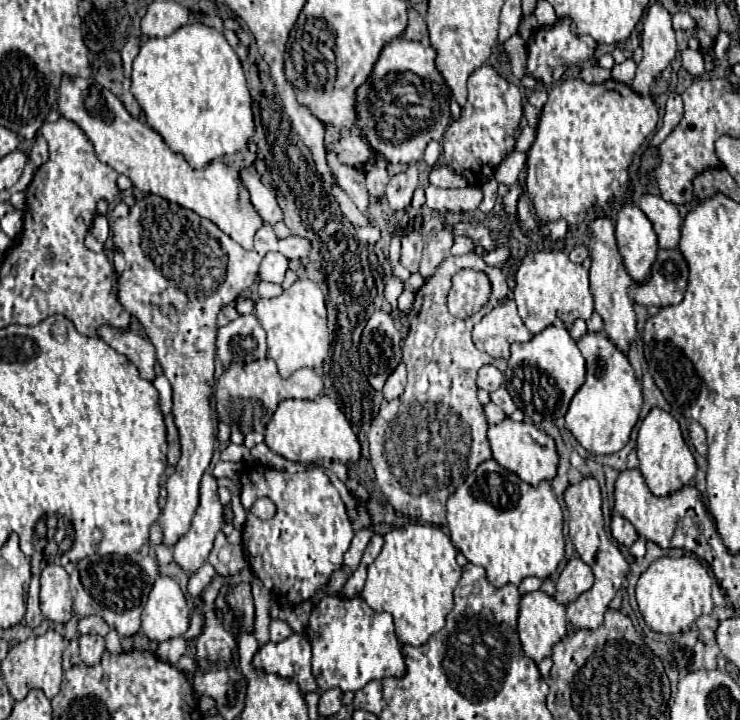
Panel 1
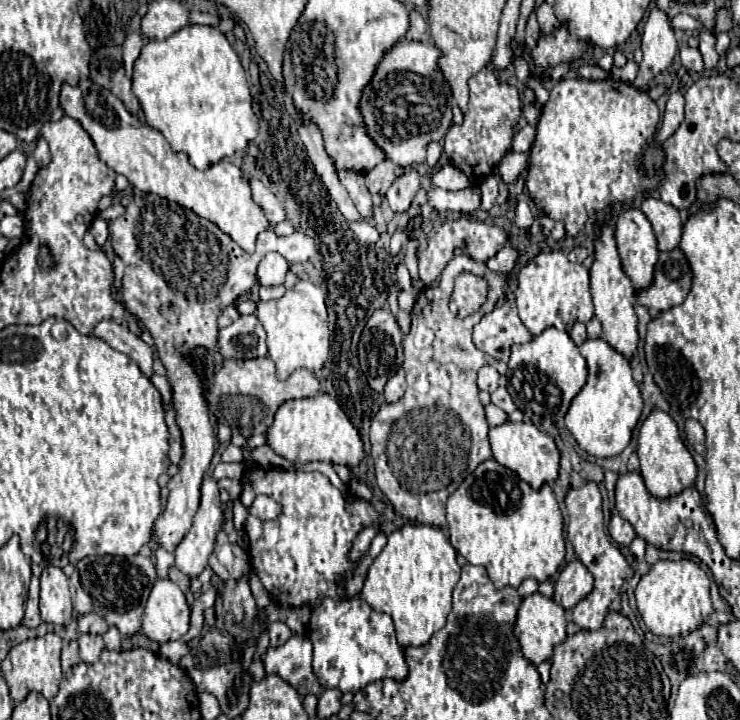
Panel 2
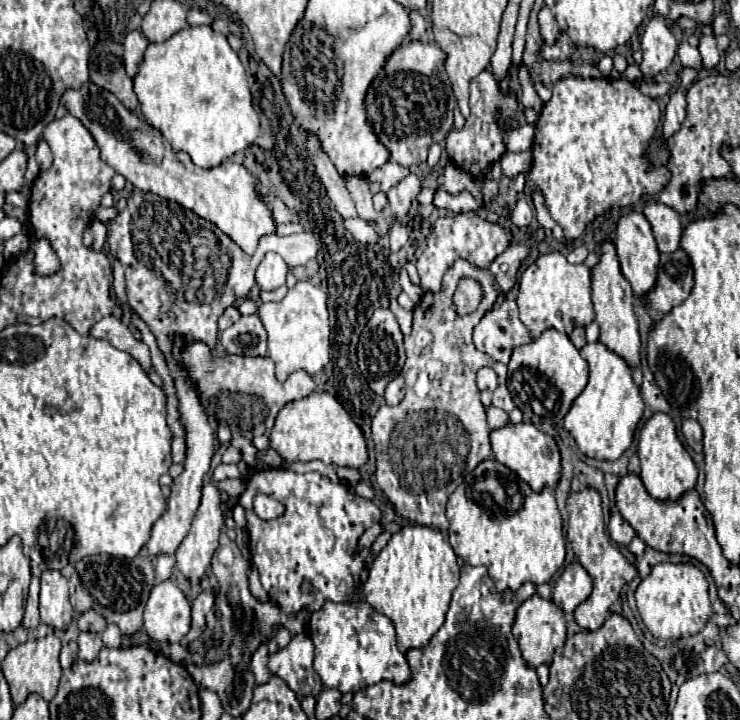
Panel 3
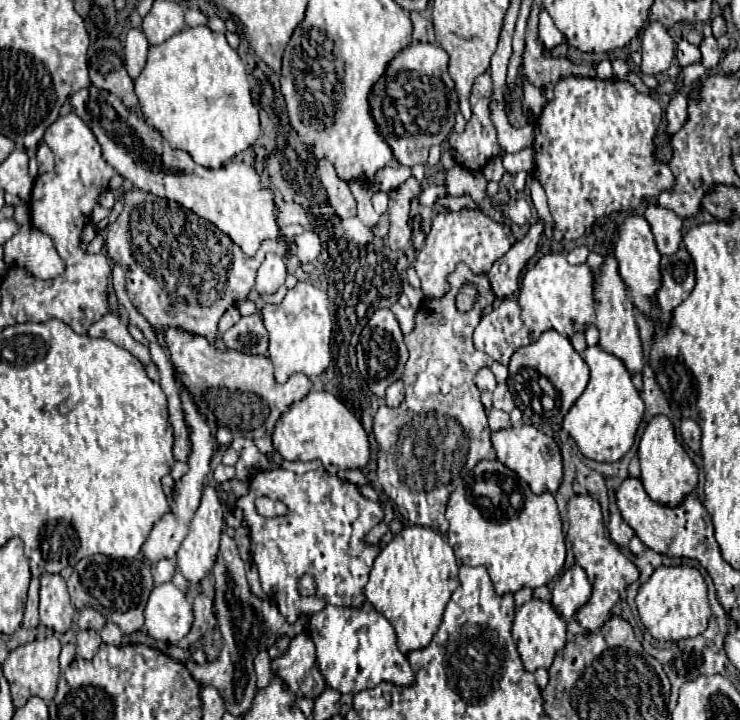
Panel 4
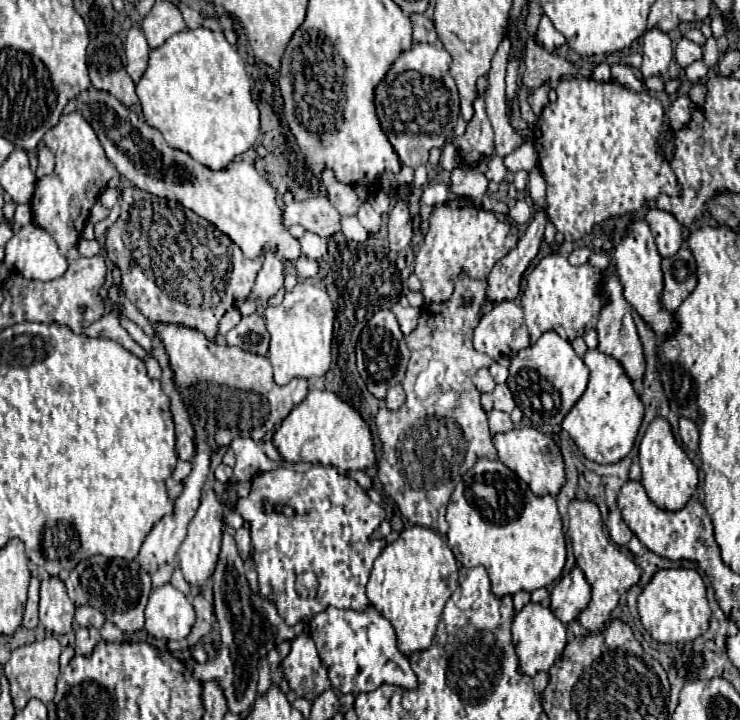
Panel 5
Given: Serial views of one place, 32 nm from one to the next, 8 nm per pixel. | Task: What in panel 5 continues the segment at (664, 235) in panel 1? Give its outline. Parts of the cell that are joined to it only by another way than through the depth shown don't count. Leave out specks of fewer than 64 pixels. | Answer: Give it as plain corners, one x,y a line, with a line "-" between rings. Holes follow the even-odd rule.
658,208
648,210
646,222
650,224
650,230
656,238
656,246
658,246
660,256
662,258
674,256
680,250
680,244
682,244
680,222
672,214
668,214
664,210
658,210

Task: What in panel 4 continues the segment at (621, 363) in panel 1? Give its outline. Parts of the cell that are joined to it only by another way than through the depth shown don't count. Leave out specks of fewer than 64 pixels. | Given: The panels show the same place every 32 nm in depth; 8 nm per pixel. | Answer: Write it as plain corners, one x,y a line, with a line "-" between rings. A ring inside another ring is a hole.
588,346
582,352
582,358
590,366
590,382
584,394
564,416
562,428
568,430
586,458
596,462
616,462
634,444
638,426
644,416
644,402
638,396
628,370
616,356
604,352
600,346

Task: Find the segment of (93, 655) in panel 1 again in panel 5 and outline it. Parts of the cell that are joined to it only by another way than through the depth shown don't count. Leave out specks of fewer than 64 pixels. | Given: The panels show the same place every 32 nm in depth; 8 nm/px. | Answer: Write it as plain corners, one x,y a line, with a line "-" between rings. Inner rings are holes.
78,628
78,630
76,630
76,644
74,644
76,654
88,654
88,652
92,652
92,648
96,646
98,640
100,640
98,630

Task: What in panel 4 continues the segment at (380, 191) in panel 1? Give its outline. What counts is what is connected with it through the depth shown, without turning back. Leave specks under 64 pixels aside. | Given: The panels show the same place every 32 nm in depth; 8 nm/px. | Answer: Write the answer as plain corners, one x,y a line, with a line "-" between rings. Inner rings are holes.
396,166
396,168
382,168
374,180
369,182
370,189
376,193
378,191
390,192
404,184
412,176
412,170
406,166

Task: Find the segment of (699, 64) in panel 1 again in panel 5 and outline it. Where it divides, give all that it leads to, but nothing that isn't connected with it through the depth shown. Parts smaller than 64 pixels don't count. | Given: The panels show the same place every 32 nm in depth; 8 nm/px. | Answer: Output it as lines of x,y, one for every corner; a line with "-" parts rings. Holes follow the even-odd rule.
682,38
682,40
676,44
674,56
676,56
676,62
680,64
680,68
686,68
686,66
690,66
694,60
700,60
700,58
704,56
704,52
702,52
702,46
700,46
700,44
694,44
692,40

